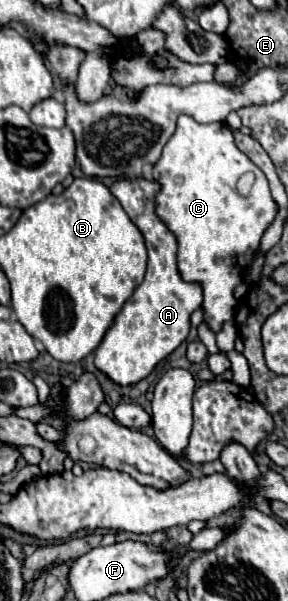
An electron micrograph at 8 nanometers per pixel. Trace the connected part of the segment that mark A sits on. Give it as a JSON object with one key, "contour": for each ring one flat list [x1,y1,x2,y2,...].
{"contour":[[144,178,118,180,110,188,128,218,142,232,148,250,148,270,144,282,134,290,94,352,94,366,120,386,138,384,160,360,172,354,188,338,190,314,202,306,202,288,182,280,176,268,176,238,154,212,154,194,158,188,160,186,156,182,148,182]]}

